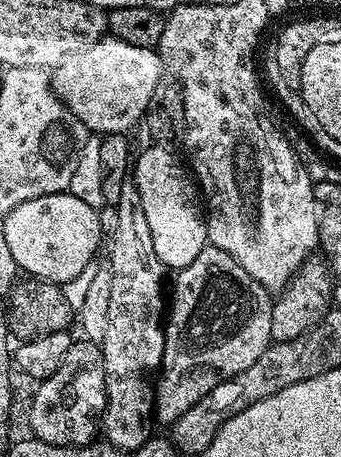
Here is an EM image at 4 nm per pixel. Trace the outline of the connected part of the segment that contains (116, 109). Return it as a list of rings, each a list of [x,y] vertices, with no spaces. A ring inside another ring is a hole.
[[[107,34],[101,39],[97,39],[91,47],[85,47],[83,51],[77,51],[76,54],[70,55],[65,59],[59,67],[53,68],[52,71],[52,86],[54,92],[62,98],[62,104],[68,108],[84,126],[87,127],[92,133],[97,133],[99,136],[104,135],[121,135],[129,132],[129,127],[134,127],[143,122],[146,111],[149,108],[149,102],[152,99],[152,95],[156,90],[156,85],[160,80],[164,78],[164,64],[159,57],[157,50],[153,47],[137,47],[136,45],[128,45],[128,41],[120,41],[115,35]]]

